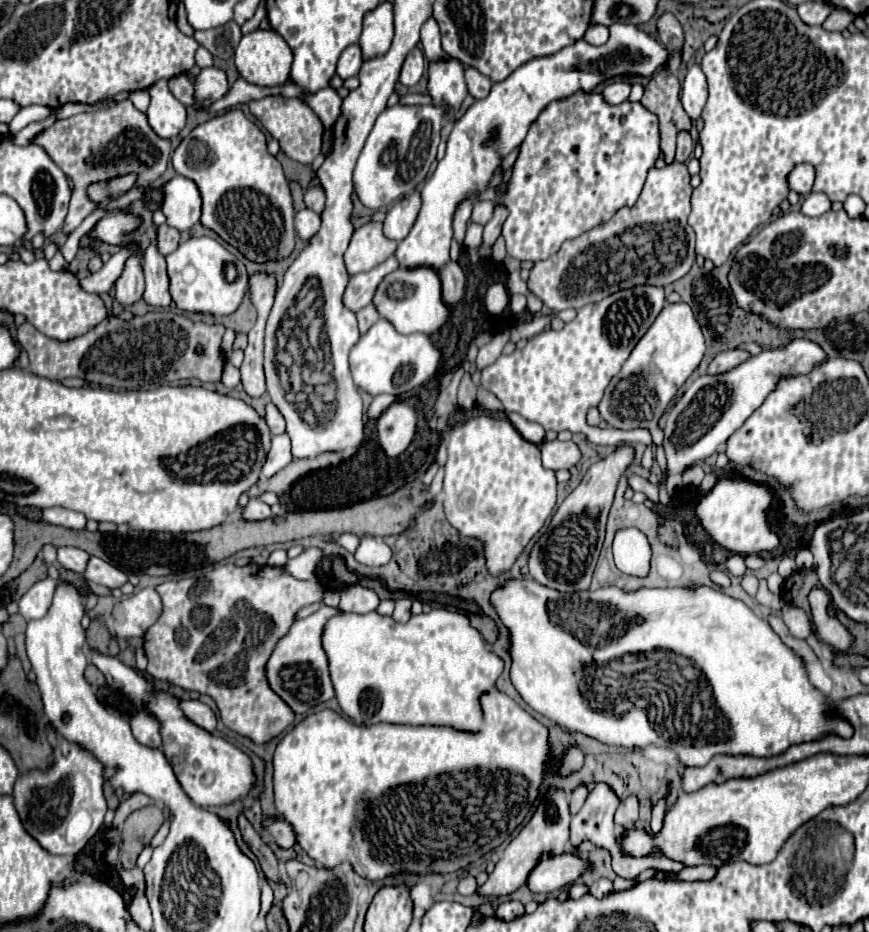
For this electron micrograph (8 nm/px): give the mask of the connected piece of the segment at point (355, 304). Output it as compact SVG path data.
M390 256L384 264L368 270L368 272L352 276L348 282L346 294L344 294L344 304L354 312L368 306L372 302L376 288L380 286L380 280L384 280L384 276L388 276L388 272L394 272L396 268L400 268L400 264L398 264L396 256Z

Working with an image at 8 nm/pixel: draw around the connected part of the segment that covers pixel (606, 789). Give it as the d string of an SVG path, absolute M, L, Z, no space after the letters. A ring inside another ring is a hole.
M596 784L584 806L574 814L570 824L570 842L578 846L584 840L590 840L596 846L602 846L616 854L616 826L614 812L620 804L620 798L608 784Z

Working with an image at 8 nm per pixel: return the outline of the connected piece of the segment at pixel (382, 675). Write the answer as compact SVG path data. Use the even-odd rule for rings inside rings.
M442 607L432 609L430 614L412 616L406 624L398 624L392 616L382 616L378 612L356 614L340 610L336 616L332 616L322 632L322 648L330 662L330 676L342 712L348 714L356 724L436 724L478 732L482 726L478 696L494 688L498 670L484 664L472 666L472 660L468 660L466 654L460 656L460 668L458 664L454 668L454 624L458 622L462 624L456 630L456 640L482 640L482 636L470 626L465 613Z

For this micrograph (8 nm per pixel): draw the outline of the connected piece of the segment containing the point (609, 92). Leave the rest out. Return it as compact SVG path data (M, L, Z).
M614 82L606 86L602 92L606 104L622 104L624 100L628 100L628 94L630 94L630 84L626 82Z

